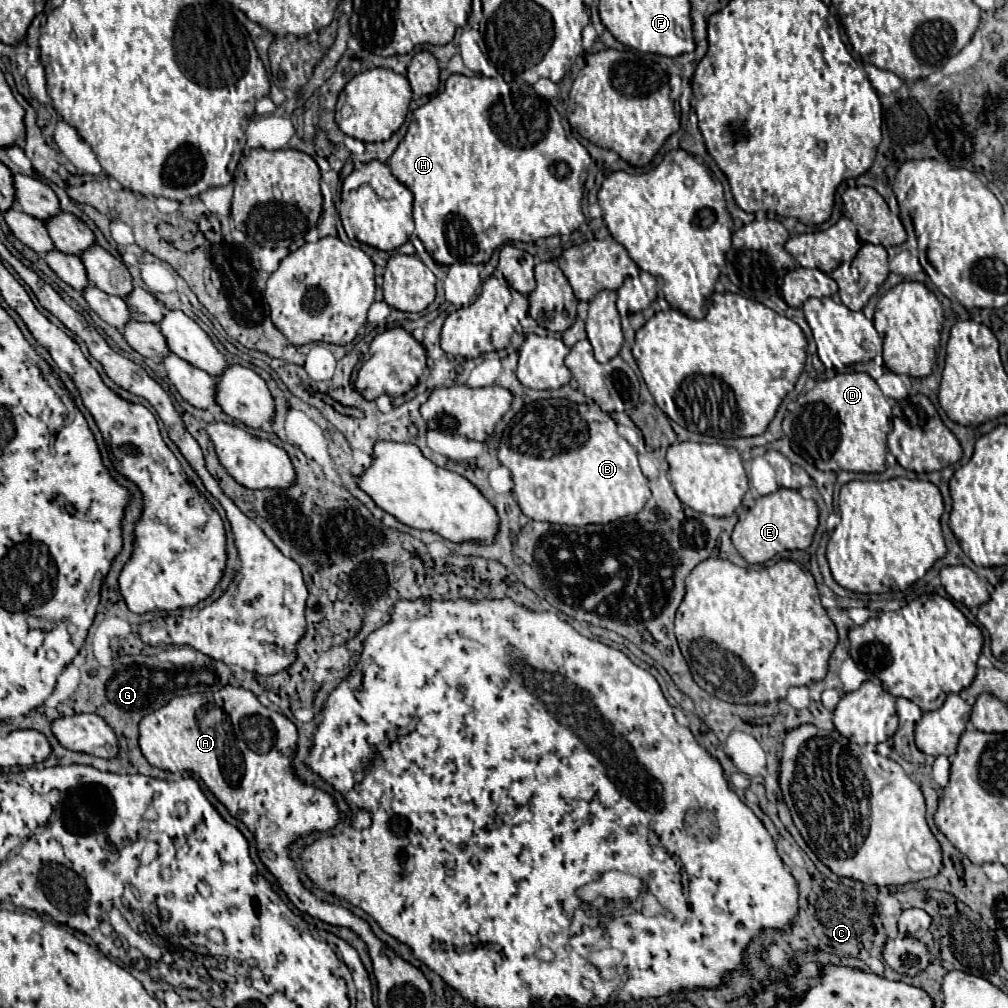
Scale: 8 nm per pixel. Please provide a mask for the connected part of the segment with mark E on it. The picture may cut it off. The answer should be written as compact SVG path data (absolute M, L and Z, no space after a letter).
M777 489L771 495L759 497L755 505L743 515L731 535L731 541L739 555L749 563L765 563L781 551L807 549L813 541L819 523L817 505L813 499L803 499L795 489Z

